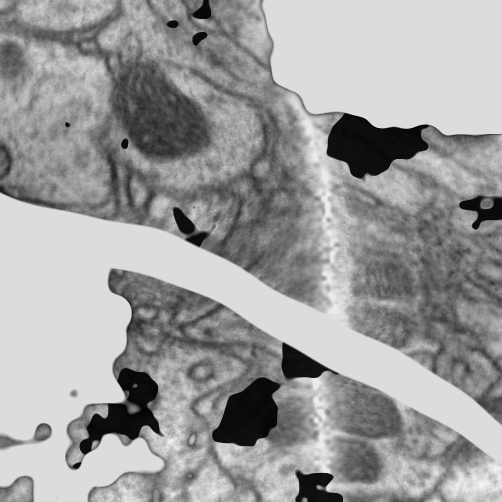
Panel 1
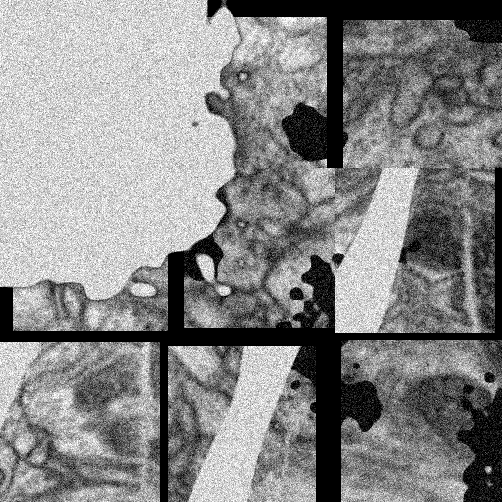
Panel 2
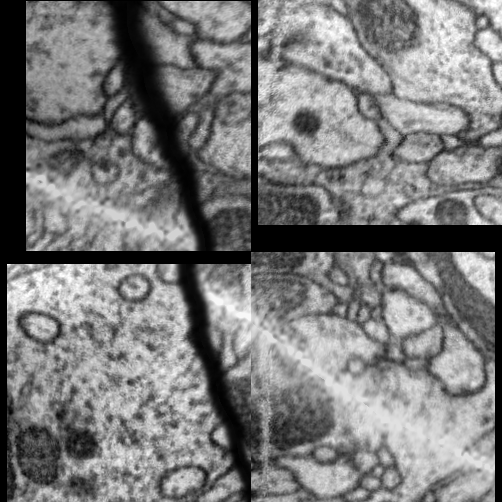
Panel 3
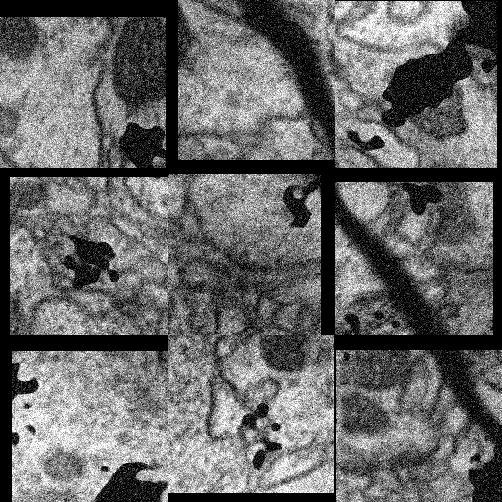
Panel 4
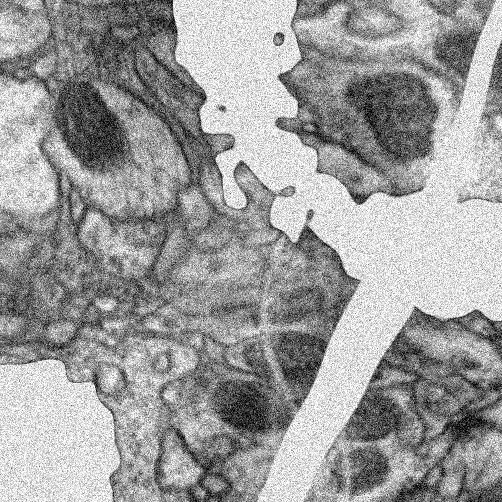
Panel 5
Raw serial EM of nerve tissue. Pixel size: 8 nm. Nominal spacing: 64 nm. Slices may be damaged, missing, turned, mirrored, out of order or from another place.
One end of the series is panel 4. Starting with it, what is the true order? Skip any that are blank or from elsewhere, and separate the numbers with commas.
4, 5, 1, 2, 3

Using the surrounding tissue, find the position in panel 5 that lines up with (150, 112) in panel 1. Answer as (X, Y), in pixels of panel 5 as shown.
(86, 128)

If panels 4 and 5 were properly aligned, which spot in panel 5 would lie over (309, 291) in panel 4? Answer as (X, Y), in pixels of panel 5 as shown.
(244, 333)

